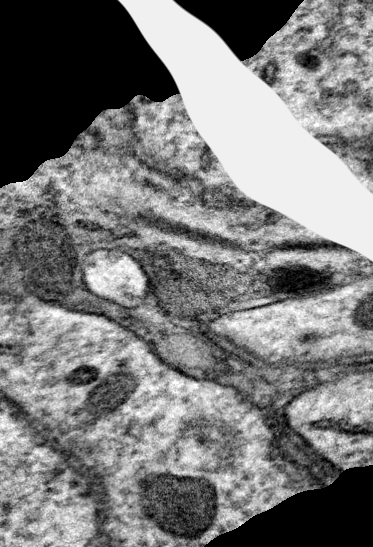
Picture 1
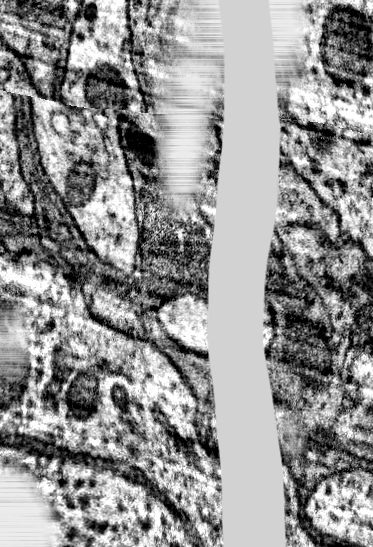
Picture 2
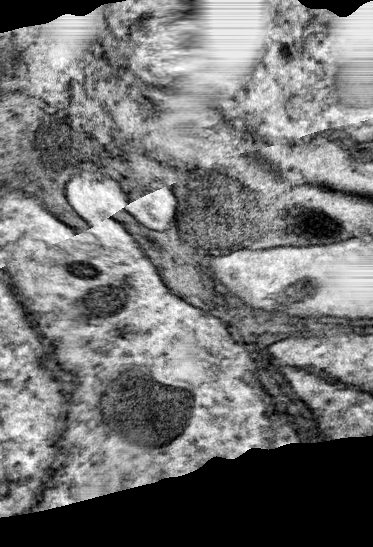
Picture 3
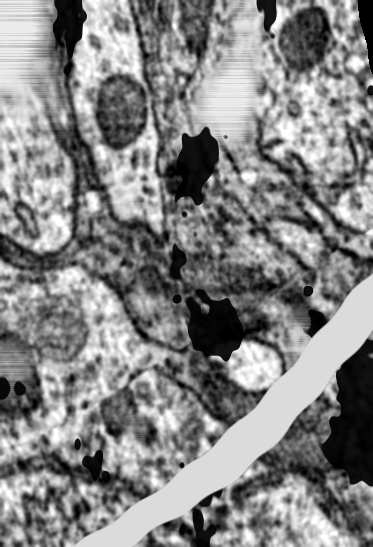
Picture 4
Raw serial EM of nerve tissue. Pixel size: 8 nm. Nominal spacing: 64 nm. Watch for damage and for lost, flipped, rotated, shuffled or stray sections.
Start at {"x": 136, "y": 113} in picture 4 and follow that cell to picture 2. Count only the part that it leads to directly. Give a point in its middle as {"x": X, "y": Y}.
{"x": 99, "y": 84}

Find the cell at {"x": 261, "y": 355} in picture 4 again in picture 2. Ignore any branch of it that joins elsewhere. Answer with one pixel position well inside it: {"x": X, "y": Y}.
{"x": 189, "y": 320}

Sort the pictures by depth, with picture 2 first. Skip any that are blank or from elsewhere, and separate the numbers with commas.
2, 3, 1, 4

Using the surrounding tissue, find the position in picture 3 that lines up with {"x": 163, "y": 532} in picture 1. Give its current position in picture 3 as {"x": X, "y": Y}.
{"x": 127, "y": 440}

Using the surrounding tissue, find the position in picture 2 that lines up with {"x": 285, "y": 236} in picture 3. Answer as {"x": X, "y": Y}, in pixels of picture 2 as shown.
{"x": 144, "y": 184}

